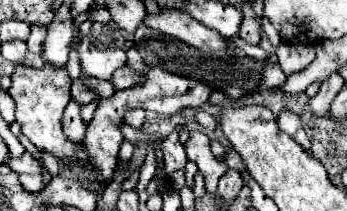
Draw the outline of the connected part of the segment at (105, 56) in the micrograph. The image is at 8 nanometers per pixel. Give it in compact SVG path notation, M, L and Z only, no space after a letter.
M95 22L91 34L81 38L79 58L83 66L83 74L95 76L101 80L109 80L113 72L125 66L125 34L113 24Z

